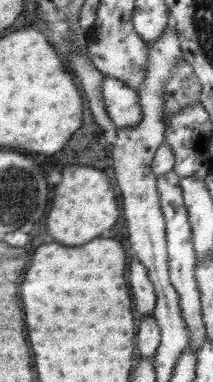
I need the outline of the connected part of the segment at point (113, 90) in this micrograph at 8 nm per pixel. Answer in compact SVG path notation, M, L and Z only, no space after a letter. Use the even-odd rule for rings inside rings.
M104 78L102 95L107 114L116 128L131 128L141 122L143 115L138 92L122 80Z

